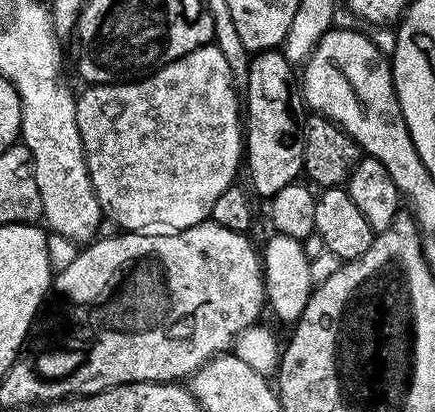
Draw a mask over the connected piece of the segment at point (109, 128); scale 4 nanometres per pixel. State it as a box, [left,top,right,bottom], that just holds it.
[77,43,244,231]

